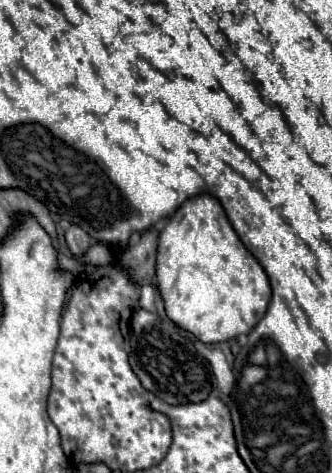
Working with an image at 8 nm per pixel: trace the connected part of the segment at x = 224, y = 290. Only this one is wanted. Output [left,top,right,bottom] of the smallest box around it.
[157,193,271,343]

